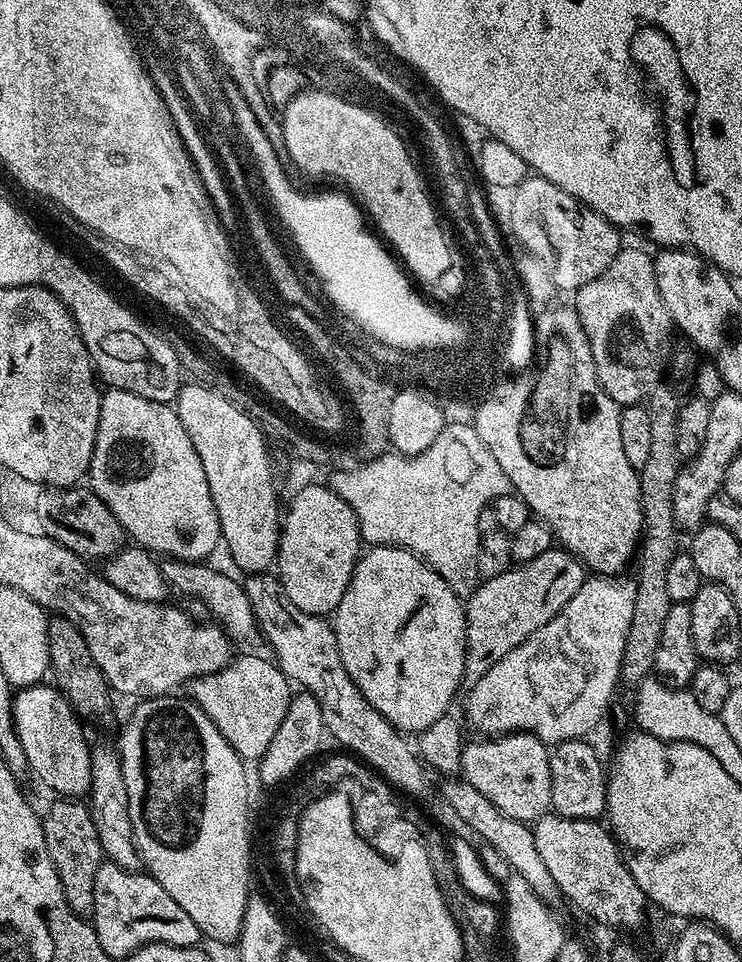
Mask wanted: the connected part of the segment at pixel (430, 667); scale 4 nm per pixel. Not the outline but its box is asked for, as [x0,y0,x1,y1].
[330,546,467,734]

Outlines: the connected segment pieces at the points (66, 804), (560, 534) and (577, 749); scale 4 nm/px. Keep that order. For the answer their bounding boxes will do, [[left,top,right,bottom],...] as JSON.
[[42,798,105,917],[474,307,644,576],[548,739,608,820]]

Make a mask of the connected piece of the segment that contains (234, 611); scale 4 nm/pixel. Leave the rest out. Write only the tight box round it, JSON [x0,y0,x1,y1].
[159,558,258,641]

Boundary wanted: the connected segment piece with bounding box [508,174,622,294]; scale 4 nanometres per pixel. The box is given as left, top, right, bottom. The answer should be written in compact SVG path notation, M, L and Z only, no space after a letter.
M529 174L521 184L511 189L510 196L508 216L512 219L513 234L533 256L531 259L543 264L551 283L561 293L572 294L586 286L586 282L594 282L594 278L598 278L598 274L602 274L602 270L606 270L620 252L621 229L594 209L585 208L580 201L566 194L566 190L554 186L554 182Z

